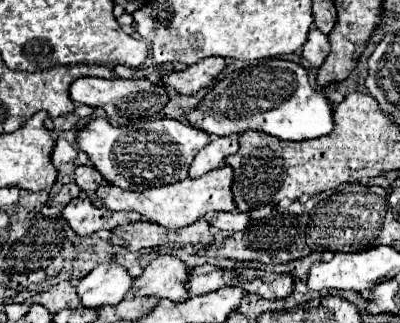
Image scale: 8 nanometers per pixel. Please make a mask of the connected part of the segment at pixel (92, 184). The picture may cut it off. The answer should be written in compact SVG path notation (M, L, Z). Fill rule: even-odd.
M76 167L74 181L82 191L96 191L96 187L104 183L104 177L94 167Z

